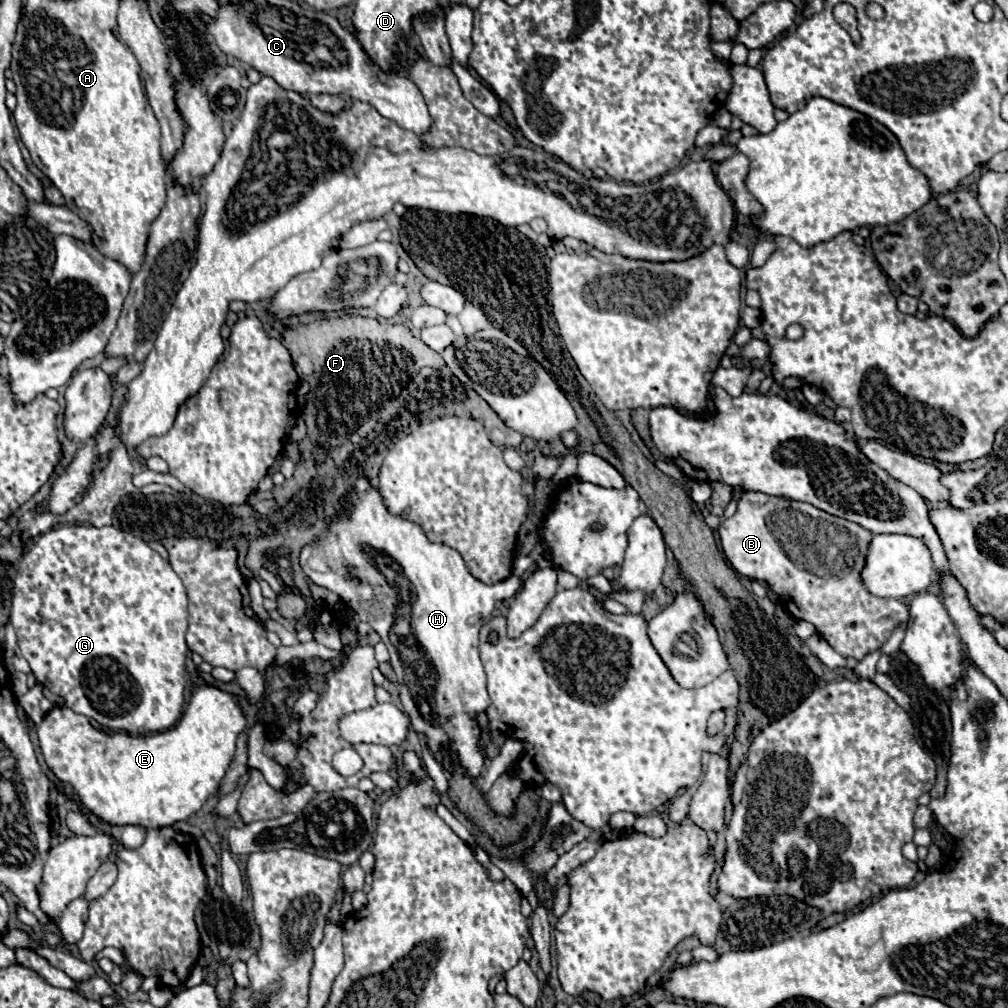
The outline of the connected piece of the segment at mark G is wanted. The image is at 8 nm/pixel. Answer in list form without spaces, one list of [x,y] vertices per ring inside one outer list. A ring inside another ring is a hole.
[[[62,525],[54,527],[48,533],[42,533],[30,549],[22,555],[18,563],[18,575],[12,589],[12,609],[10,621],[16,629],[18,647],[24,659],[30,663],[30,669],[38,683],[48,687],[52,693],[64,699],[64,705],[74,713],[86,715],[96,721],[106,731],[126,731],[130,735],[148,735],[158,731],[168,731],[176,725],[184,711],[184,693],[186,693],[186,631],[188,631],[188,597],[180,577],[174,573],[168,561],[164,561],[148,543],[140,537],[134,537],[116,527],[94,527],[94,525]]]

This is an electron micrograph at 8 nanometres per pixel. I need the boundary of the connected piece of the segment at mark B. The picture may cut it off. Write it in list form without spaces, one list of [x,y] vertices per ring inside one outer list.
[[[744,491],[738,499],[736,513],[718,527],[718,533],[724,555],[732,567],[748,579],[764,579],[784,601],[792,617],[812,623],[816,631],[828,641],[828,645],[842,657],[854,657],[856,661],[862,661],[864,655],[882,647],[892,629],[908,625],[910,611],[904,601],[880,599],[866,589],[860,573],[864,569],[868,545],[874,535],[856,523],[832,517],[812,507],[810,503],[794,503],[782,497]]]

